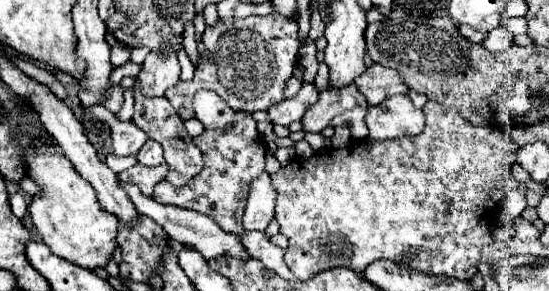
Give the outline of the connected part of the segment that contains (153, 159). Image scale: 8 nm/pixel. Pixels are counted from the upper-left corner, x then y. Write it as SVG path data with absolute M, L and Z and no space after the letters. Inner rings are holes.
M147 139L147 143L141 147L141 151L137 153L137 163L147 165L147 167L159 167L163 165L163 155L161 155L161 147L159 143L153 143L151 139Z

